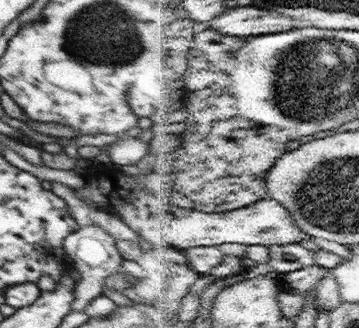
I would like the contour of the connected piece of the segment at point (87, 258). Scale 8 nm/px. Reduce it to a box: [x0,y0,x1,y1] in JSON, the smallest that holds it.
[62,225,125,312]

